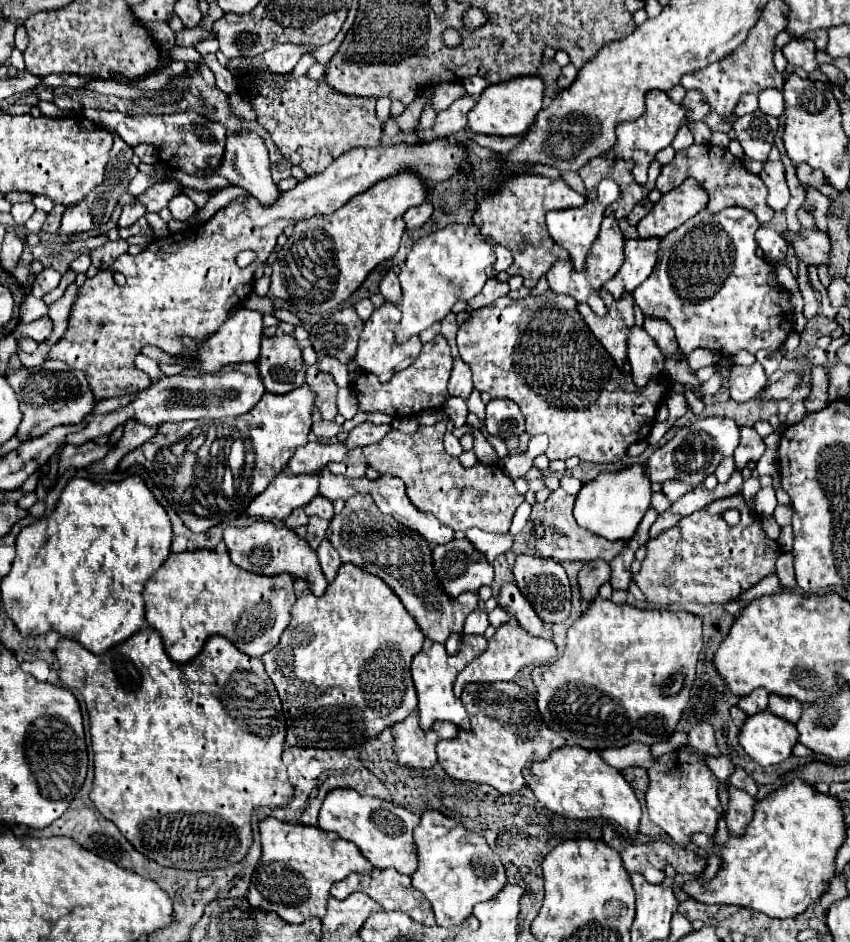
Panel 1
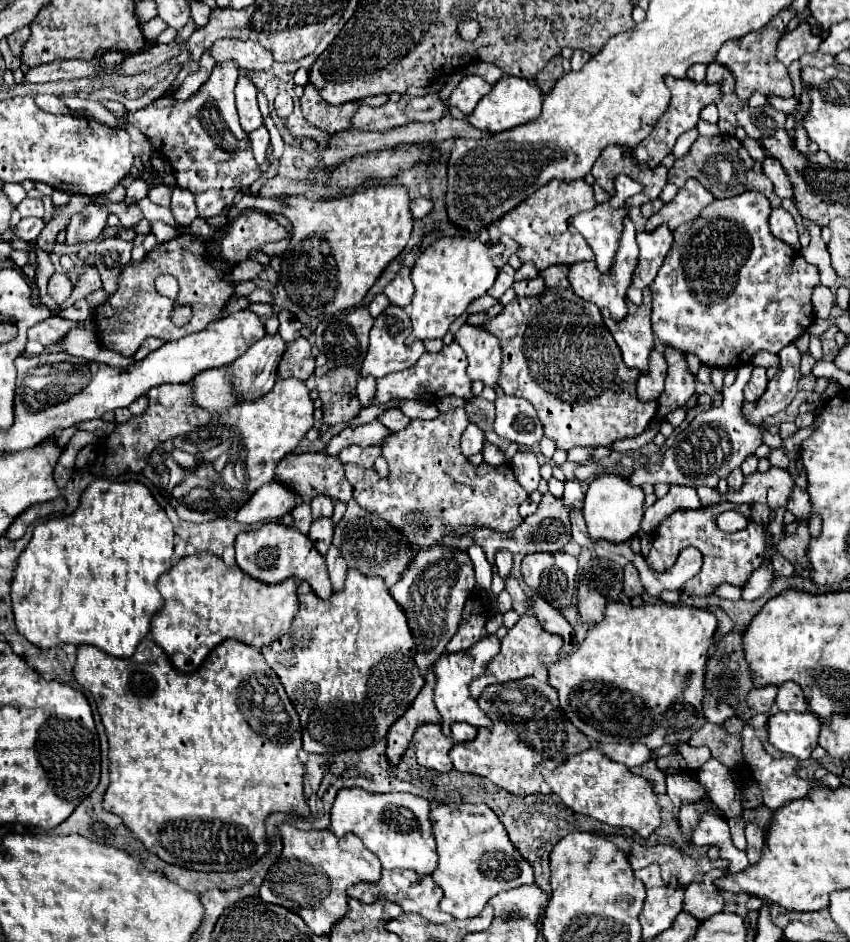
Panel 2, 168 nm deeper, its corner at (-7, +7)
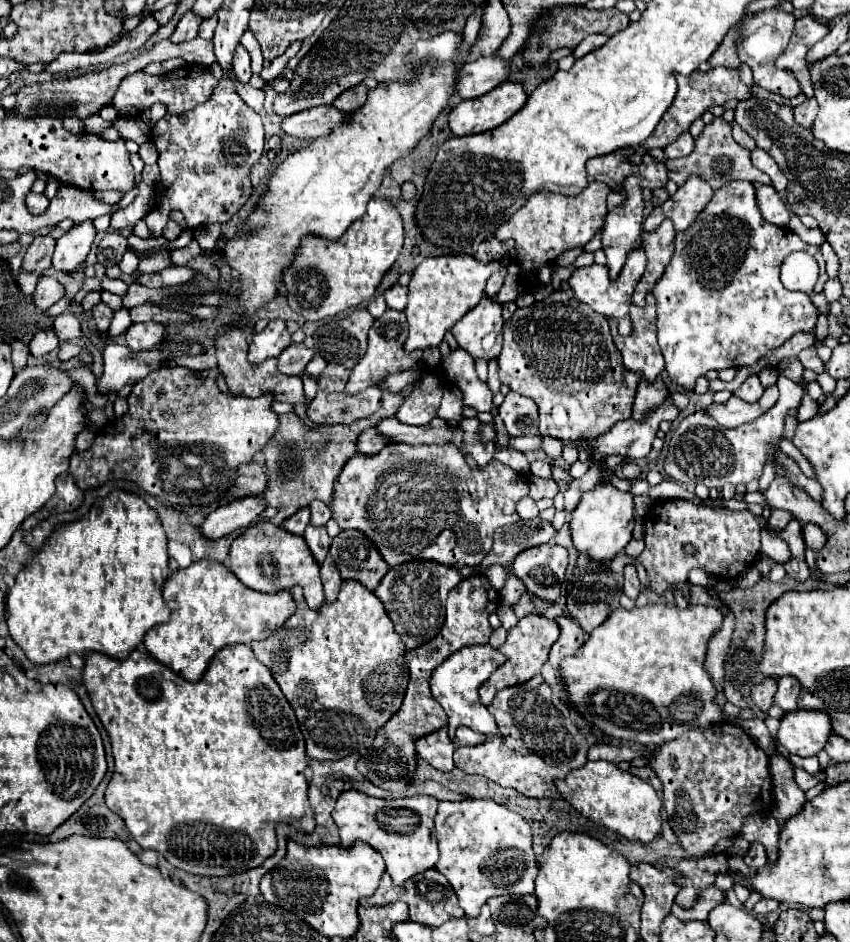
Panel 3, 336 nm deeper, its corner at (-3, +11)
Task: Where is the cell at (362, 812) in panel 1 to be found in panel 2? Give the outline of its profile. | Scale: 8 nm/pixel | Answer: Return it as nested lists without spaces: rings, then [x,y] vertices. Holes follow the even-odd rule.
[[[341,788],[331,808],[331,832],[345,836],[353,832],[381,860],[385,870],[413,870],[431,874],[437,868],[435,838],[429,822],[429,800],[413,794],[373,794],[363,788]]]

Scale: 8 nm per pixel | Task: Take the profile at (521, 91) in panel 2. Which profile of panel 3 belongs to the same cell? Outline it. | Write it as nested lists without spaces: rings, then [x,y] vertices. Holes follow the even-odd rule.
[[[505,82],[505,86],[499,86],[481,98],[461,100],[449,112],[451,134],[469,136],[493,130],[519,112],[525,100],[527,94],[523,92],[523,86],[513,82]]]

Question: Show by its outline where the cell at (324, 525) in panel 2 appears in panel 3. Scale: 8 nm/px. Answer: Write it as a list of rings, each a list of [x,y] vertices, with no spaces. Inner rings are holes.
[[[309,526],[303,534],[313,558],[321,564],[325,560],[325,556],[329,554],[329,546],[331,546],[331,538],[327,534],[325,528],[315,528],[315,526]]]

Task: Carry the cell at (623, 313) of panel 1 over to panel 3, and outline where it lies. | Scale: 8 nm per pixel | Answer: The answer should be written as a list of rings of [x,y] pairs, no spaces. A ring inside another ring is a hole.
[[[647,294],[645,308],[631,306],[631,322],[633,334],[629,338],[623,338],[617,332],[615,320],[611,318],[609,324],[613,340],[617,342],[625,368],[631,372],[641,372],[647,382],[655,382],[655,378],[665,370],[665,362],[657,344],[657,310],[653,294]]]

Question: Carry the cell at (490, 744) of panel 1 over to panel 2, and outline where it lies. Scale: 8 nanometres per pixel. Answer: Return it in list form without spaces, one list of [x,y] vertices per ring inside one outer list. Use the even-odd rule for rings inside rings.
[[[535,676],[487,686],[477,698],[477,704],[489,716],[493,726],[489,732],[487,728],[479,728],[473,740],[455,744],[449,752],[449,758],[455,770],[485,776],[515,796],[551,792],[535,766],[543,764],[545,768],[553,770],[565,762],[565,758],[591,746],[591,740],[585,738],[585,734],[581,734],[561,710],[557,692]]]

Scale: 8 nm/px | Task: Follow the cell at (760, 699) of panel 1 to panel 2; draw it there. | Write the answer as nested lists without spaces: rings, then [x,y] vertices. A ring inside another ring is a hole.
[[[763,686],[763,688],[753,688],[747,694],[747,704],[753,712],[771,712],[773,710],[773,700],[777,694],[777,686]]]

